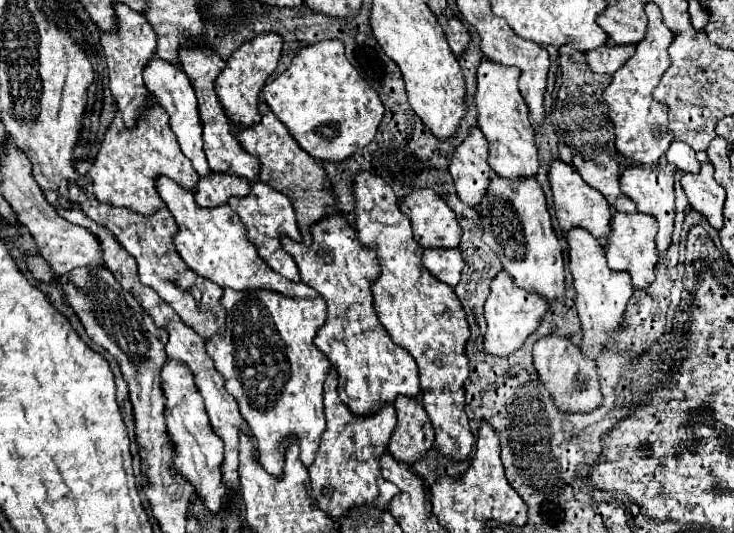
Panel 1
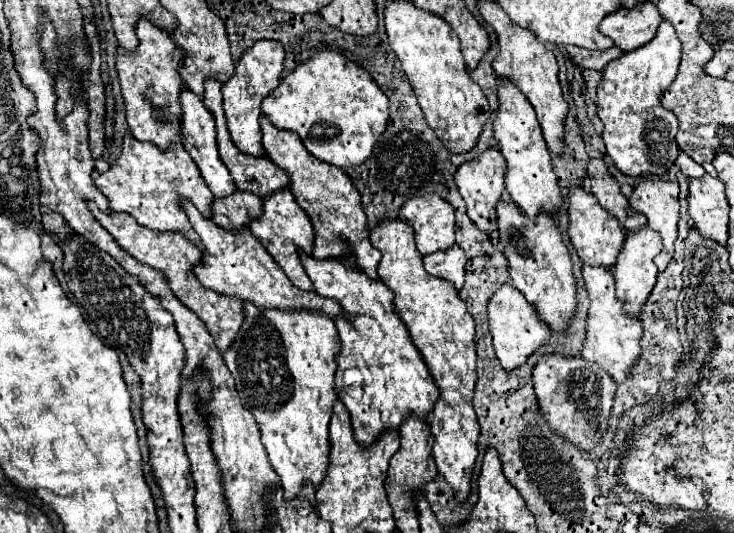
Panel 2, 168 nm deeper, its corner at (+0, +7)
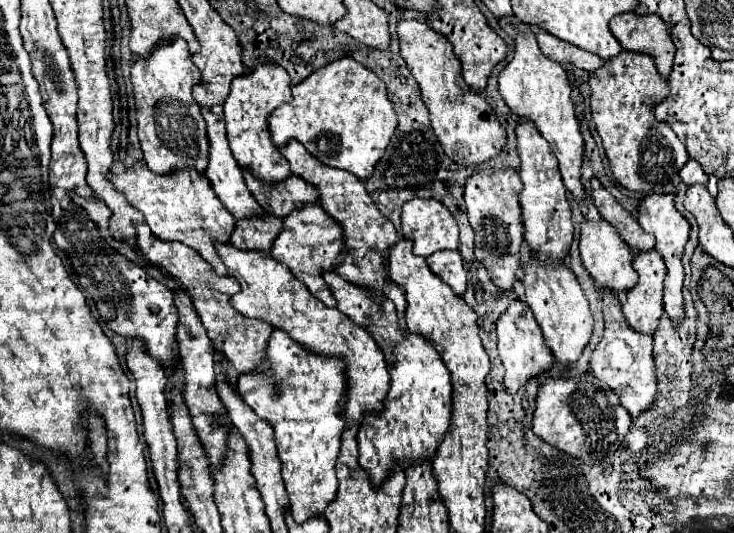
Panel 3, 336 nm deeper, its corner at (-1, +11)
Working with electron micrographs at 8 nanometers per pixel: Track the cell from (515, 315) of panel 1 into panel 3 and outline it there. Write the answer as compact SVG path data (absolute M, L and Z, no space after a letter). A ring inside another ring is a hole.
M512 300L512 304L506 308L506 312L496 320L496 332L498 332L498 352L502 358L502 364L506 368L504 386L508 392L516 392L522 384L526 384L528 378L548 370L554 362L550 356L550 348L544 344L542 330L538 322L534 320L530 308L522 300Z

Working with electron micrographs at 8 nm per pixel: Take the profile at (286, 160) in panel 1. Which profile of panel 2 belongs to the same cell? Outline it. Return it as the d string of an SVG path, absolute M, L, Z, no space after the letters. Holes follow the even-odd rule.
M261 116L261 132L263 132L263 146L267 150L267 156L285 172L289 172L291 186L297 204L307 212L307 216L313 222L315 228L315 248L313 256L317 260L323 258L339 258L347 252L355 256L355 264L361 272L365 272L369 278L379 280L377 276L377 264L381 260L381 252L373 248L369 240L369 228L367 228L367 216L361 206L361 194L353 186L351 178L339 170L337 166L325 164L317 160L315 156L309 156L305 152L299 136L295 132L285 132L273 128L267 116Z

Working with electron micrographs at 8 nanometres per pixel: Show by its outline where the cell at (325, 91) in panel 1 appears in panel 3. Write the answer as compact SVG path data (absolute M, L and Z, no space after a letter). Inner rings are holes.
M346 56L318 68L302 84L294 84L292 100L274 108L268 116L268 130L276 146L284 146L290 138L296 138L322 164L348 170L358 178L368 178L390 144L396 122L384 82Z

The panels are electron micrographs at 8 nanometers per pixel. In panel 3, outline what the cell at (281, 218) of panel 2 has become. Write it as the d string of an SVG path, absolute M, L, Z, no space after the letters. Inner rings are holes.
M308 204L306 208L298 208L298 212L290 212L286 220L282 220L282 232L276 236L270 256L276 258L278 262L286 264L290 272L306 284L310 294L318 300L322 300L326 306L334 308L336 300L332 298L326 282L320 276L320 270L332 270L338 264L338 256L342 256L344 240L342 240L342 230L340 226L318 206L318 204Z

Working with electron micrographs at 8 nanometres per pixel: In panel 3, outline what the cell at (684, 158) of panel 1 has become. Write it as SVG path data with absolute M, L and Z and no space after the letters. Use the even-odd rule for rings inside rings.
M688 160L684 166L682 166L682 172L680 172L680 178L684 184L706 184L708 182L708 174L702 170L702 166L696 162L696 160Z

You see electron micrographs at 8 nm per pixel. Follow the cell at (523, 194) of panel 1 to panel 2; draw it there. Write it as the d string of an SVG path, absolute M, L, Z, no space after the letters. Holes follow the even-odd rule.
M501 202L497 206L497 222L501 234L499 244L509 258L511 286L515 286L535 306L539 320L553 332L567 332L579 300L571 256L553 218L541 214L541 218L537 216L531 222L527 216L521 216L521 210L513 202Z

